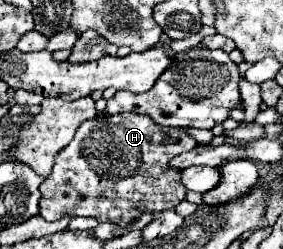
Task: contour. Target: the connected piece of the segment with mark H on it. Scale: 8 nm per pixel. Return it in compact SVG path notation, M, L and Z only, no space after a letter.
M98 114L92 120L80 124L72 142L58 152L52 174L40 186L40 216L48 222L62 218L62 214L70 216L94 216L100 222L116 222L120 226L138 218L138 212L132 212L134 206L142 206L146 212L164 212L174 208L184 200L186 188L180 182L180 170L170 170L166 162L170 158L192 150L196 140L190 138L182 128L164 128L158 126L150 116L142 114L114 114L104 116Z

